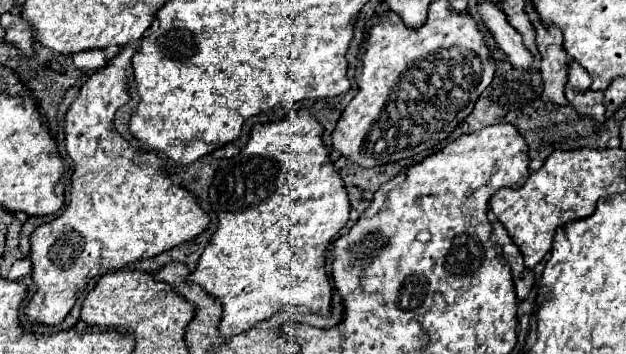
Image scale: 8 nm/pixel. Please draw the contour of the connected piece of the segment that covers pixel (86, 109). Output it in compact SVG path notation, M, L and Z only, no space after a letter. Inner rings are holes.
M122 48L106 68L92 74L80 88L78 98L72 102L66 114L66 150L74 160L70 204L58 218L38 226L30 238L32 278L38 286L38 292L26 306L26 316L40 324L58 326L72 310L76 296L80 296L88 286L88 280L96 278L98 274L102 276L104 272L124 268L130 262L158 256L182 242L196 238L210 224L210 216L200 208L200 200L190 190L172 184L170 176L162 170L162 160L158 154L134 150L130 142L126 142L114 130L116 110L124 106L126 100L130 100L126 90L126 72L134 52L136 48ZM134 158L144 158L144 164L136 164Z

